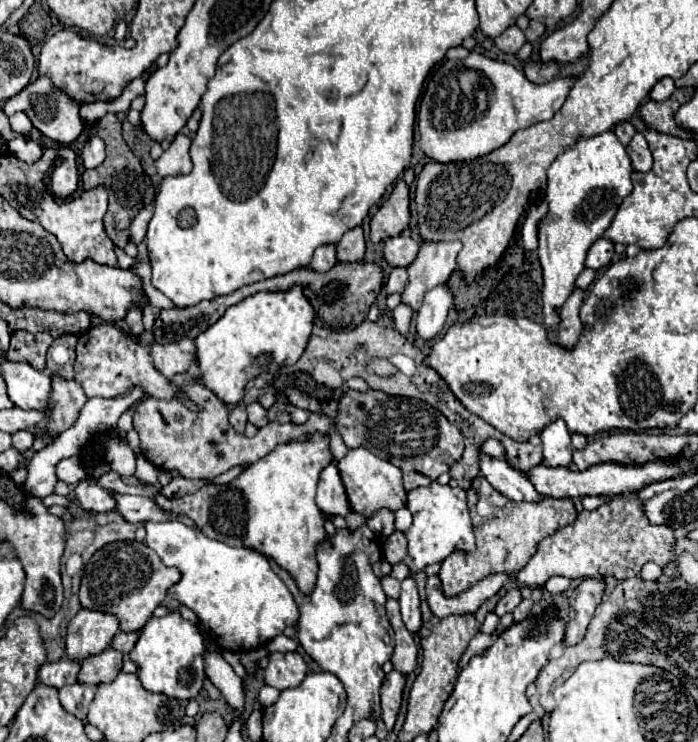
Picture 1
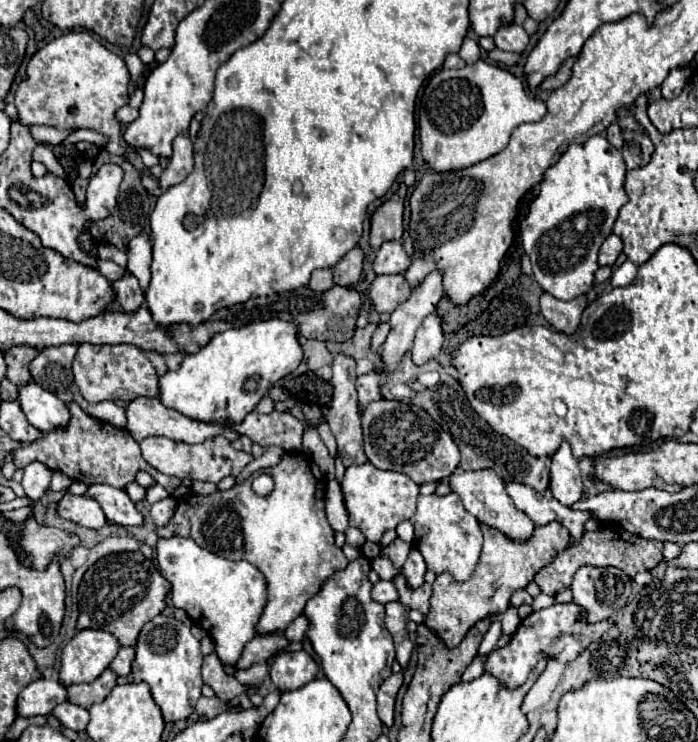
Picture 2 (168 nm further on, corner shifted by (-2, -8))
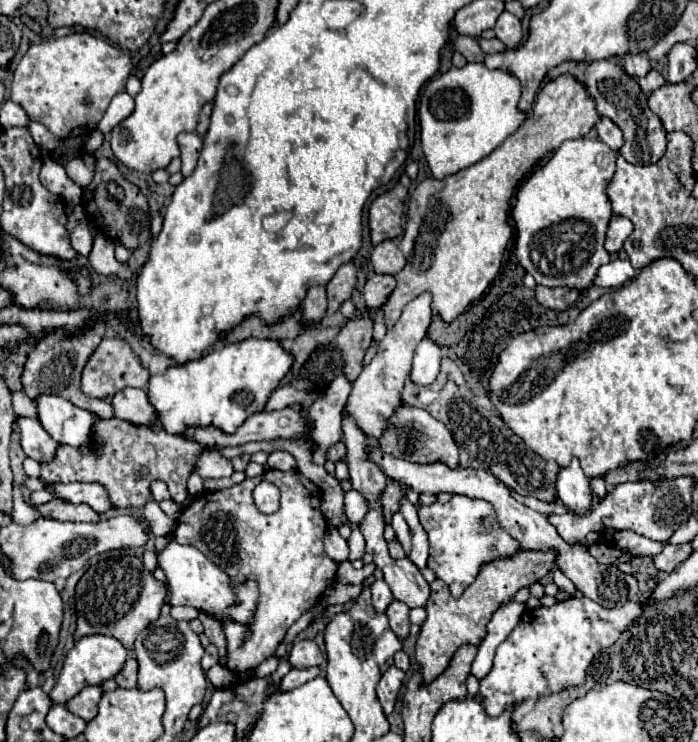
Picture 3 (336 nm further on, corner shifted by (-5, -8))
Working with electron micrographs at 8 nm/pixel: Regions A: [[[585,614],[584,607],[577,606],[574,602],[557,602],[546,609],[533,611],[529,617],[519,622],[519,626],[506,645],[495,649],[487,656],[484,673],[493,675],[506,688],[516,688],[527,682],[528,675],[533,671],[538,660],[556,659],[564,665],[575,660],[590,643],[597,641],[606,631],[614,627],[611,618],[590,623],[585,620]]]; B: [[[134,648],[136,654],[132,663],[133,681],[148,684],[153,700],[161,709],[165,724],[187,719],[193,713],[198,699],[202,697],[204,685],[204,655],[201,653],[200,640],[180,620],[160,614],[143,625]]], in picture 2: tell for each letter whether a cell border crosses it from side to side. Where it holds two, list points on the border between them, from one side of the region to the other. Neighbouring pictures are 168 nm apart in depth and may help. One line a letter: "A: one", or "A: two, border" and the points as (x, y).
A: one
B: one

